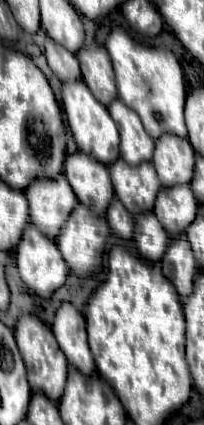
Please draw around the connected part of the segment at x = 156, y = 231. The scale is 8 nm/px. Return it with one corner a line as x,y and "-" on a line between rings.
152,211
136,215
136,225
134,225
134,241
138,247
138,253
150,261
156,263
164,255
168,247
168,233
164,233
164,227
160,221
156,221
156,215

